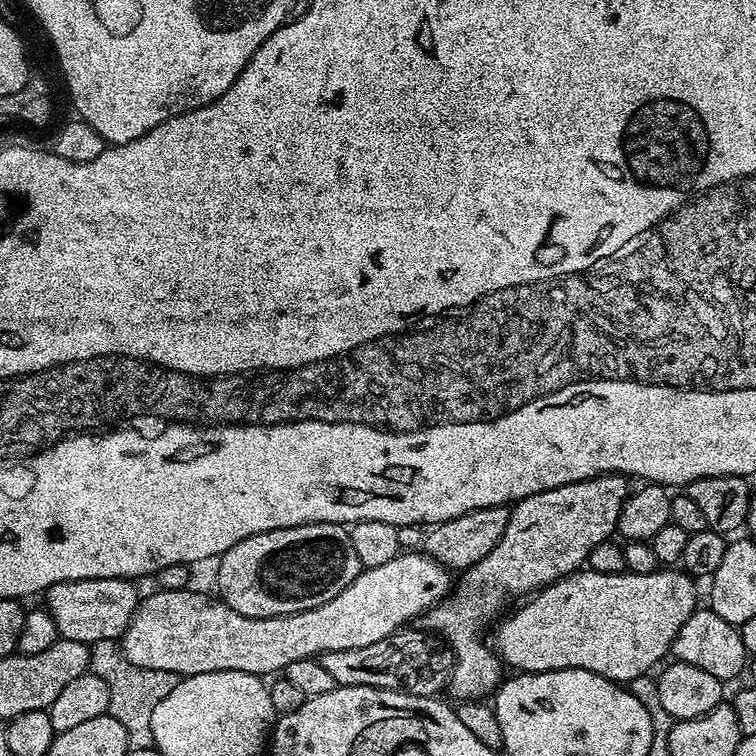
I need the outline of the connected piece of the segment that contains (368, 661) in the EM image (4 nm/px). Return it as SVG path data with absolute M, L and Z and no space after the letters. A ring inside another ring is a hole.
M416 626L394 633L389 640L358 646L354 650L330 650L318 657L322 667L333 676L337 686L370 686L389 688L415 696L436 696L443 693L456 669L456 653L439 635Z

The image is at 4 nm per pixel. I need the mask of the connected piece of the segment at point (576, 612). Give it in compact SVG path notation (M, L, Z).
M577 570L529 595L517 612L509 611L495 625L494 648L501 661L517 673L577 668L627 685L640 676L649 675L653 671L651 668L655 669L665 659L663 656L671 653L678 630L682 630L686 618L697 610L696 584L697 581L683 570L657 570L650 574Z

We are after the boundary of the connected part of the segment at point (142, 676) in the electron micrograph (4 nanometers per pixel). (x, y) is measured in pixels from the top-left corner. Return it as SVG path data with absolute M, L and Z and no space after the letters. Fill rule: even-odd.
M100 640L89 647L88 653L90 671L98 678L102 678L102 682L106 682L110 690L108 712L114 718L118 718L122 726L126 726L129 749L153 747L150 714L154 714L154 706L158 706L158 702L162 702L162 698L166 698L166 694L174 690L178 679L176 673L170 670L146 670L146 666L134 666L134 662L124 657L123 651L114 640Z

